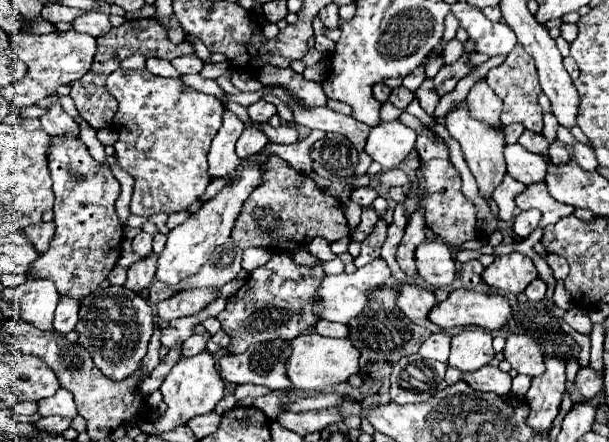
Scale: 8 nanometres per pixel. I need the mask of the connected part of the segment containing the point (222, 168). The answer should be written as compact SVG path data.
M224 111L224 123L222 123L218 135L214 137L210 153L208 153L210 179L226 177L240 165L240 159L234 153L234 143L238 141L242 129L244 129L244 123L234 113Z

